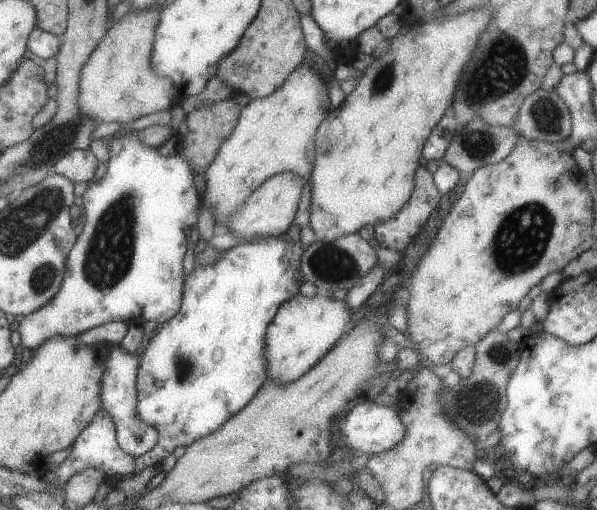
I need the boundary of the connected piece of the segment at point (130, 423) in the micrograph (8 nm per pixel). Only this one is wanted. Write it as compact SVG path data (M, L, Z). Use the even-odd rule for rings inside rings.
M112 344L106 353L104 370L102 371L100 400L105 412L113 416L117 425L117 439L121 449L135 457L151 451L158 442L159 432L135 415L135 406L138 400L136 377L138 374L138 355L129 353L119 344Z

